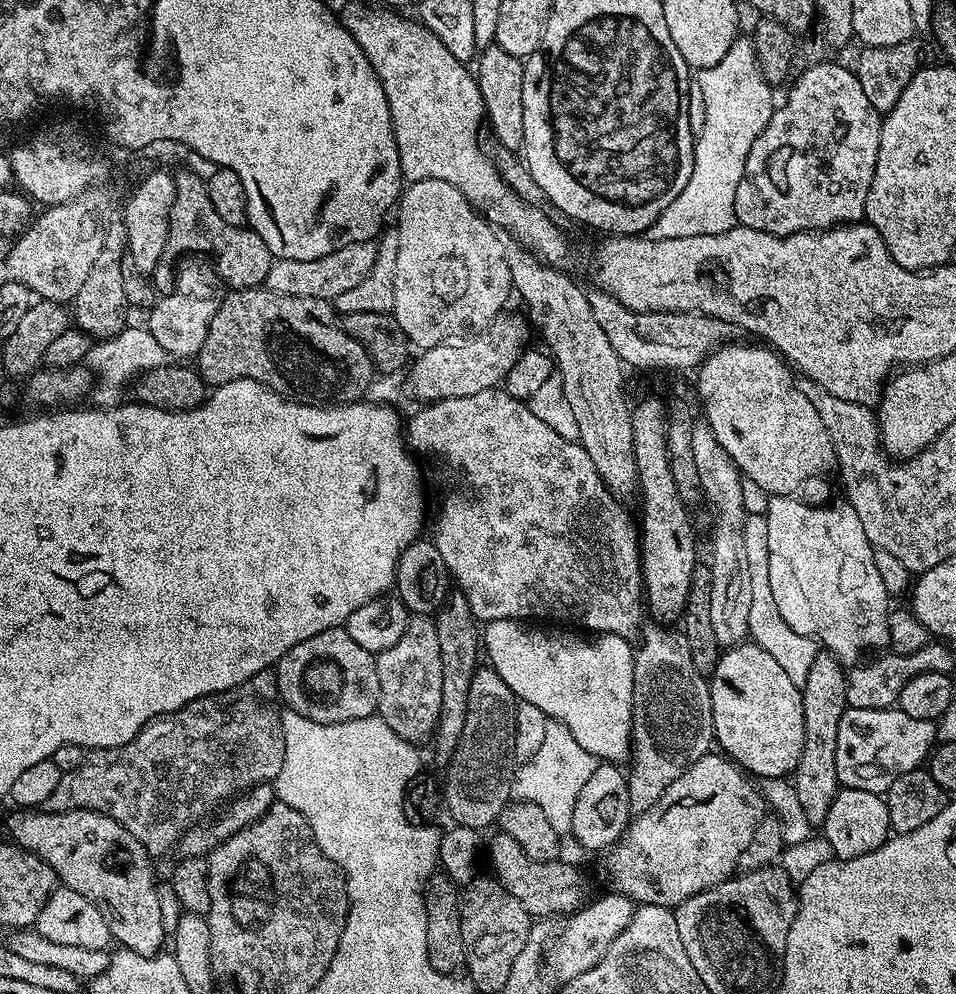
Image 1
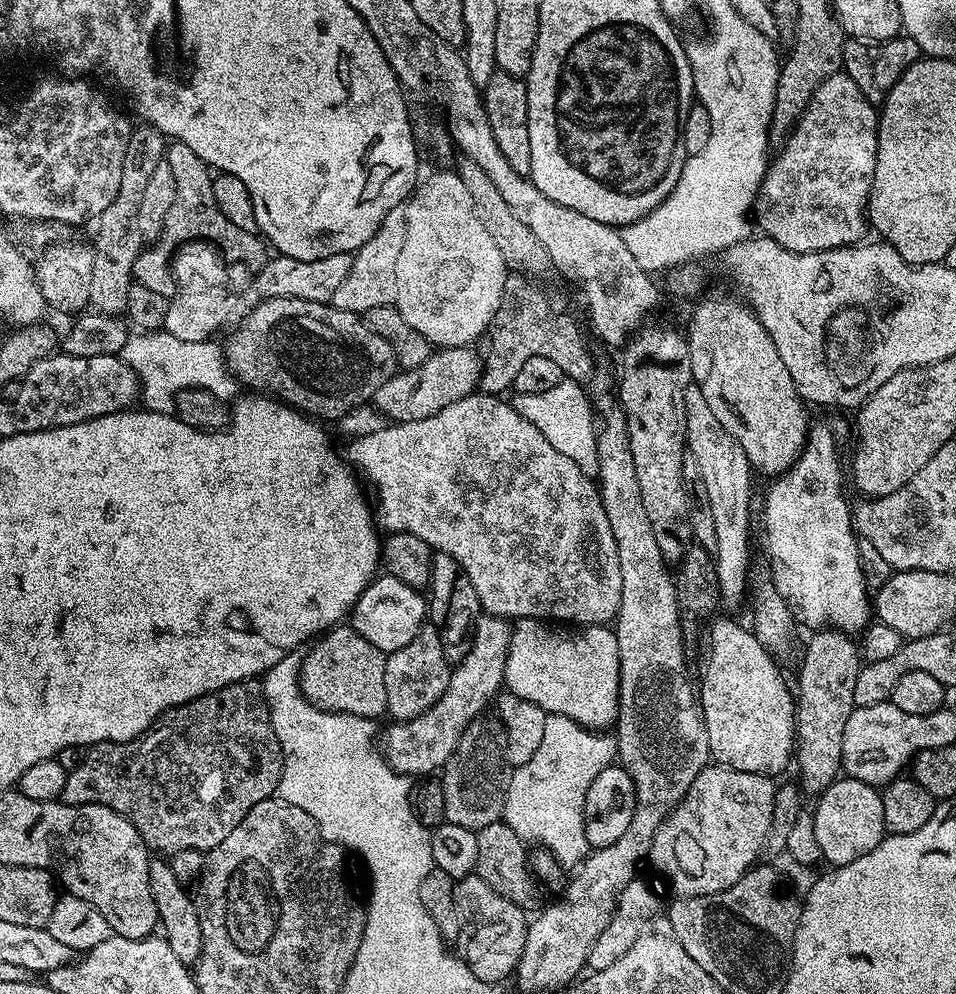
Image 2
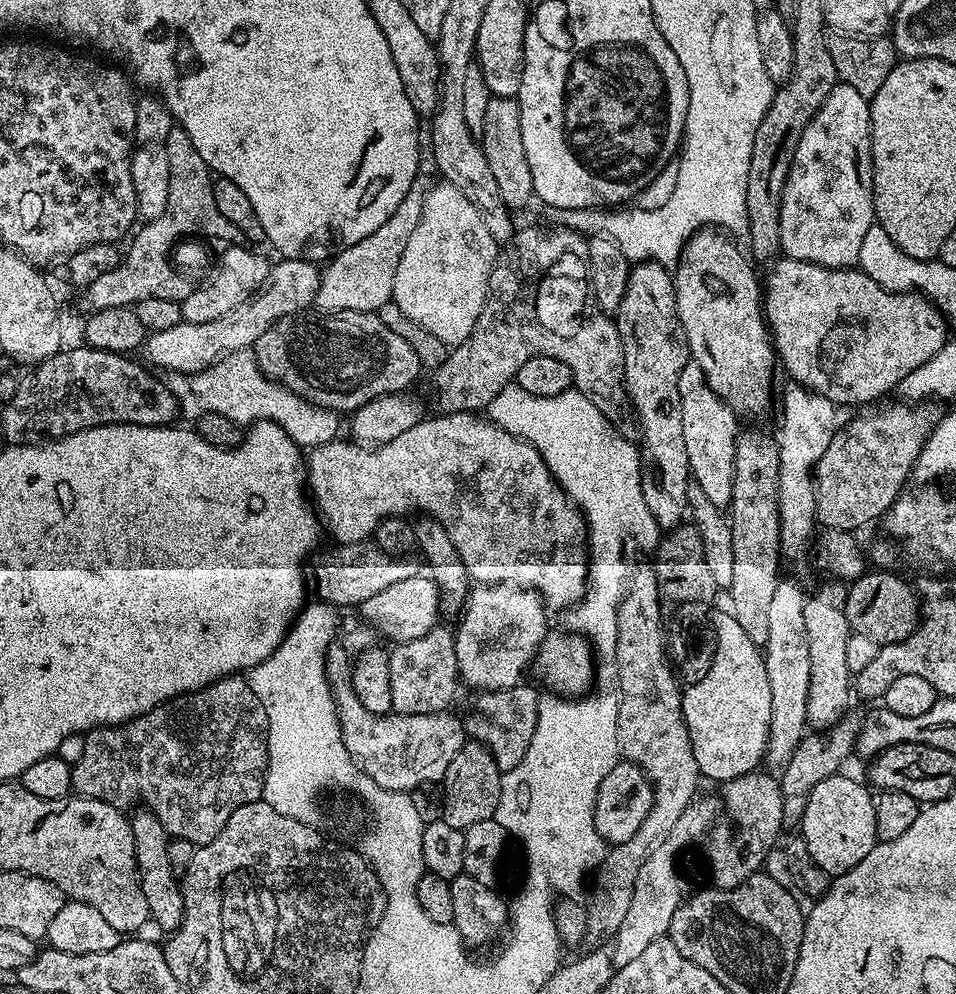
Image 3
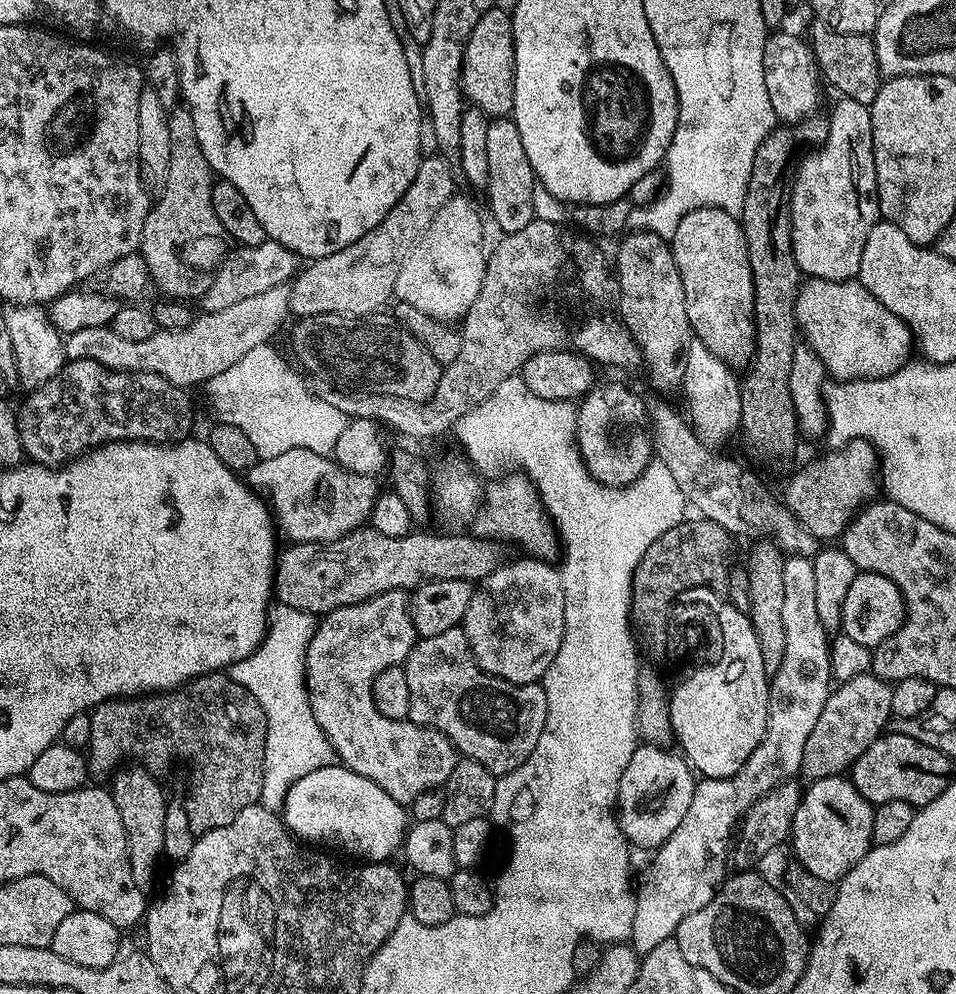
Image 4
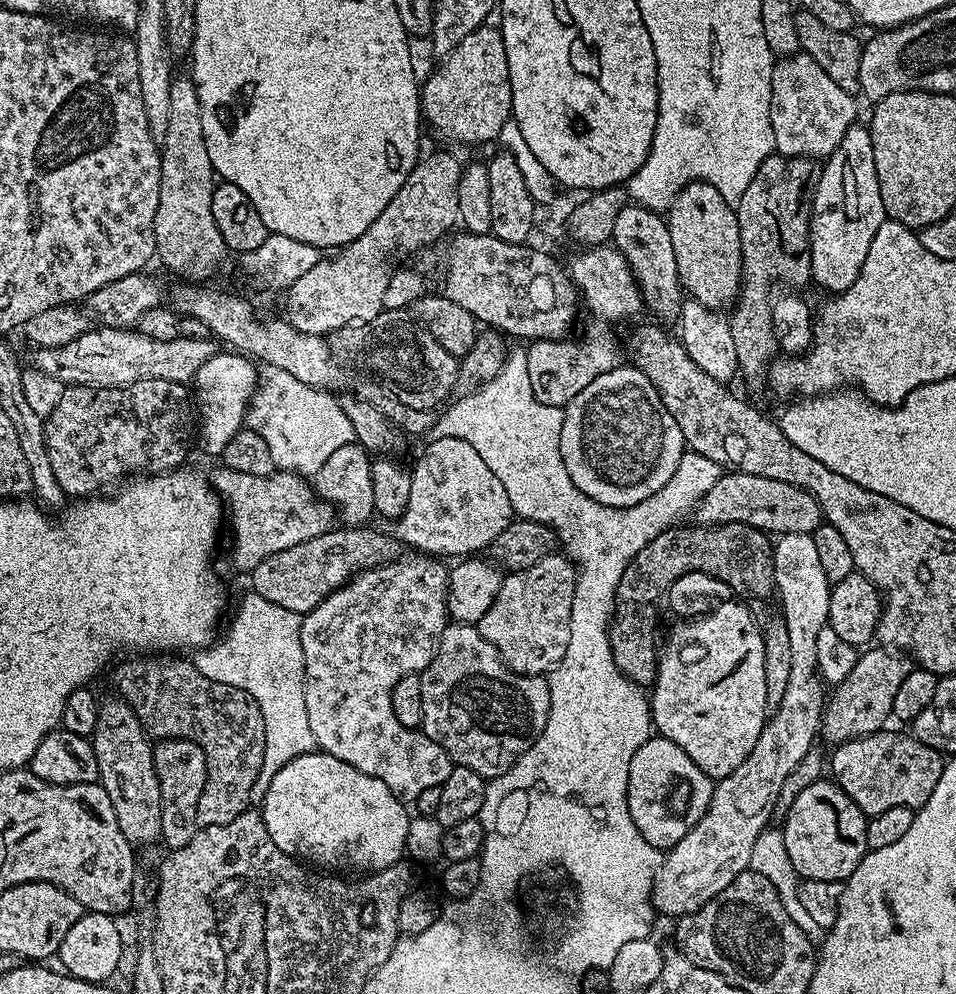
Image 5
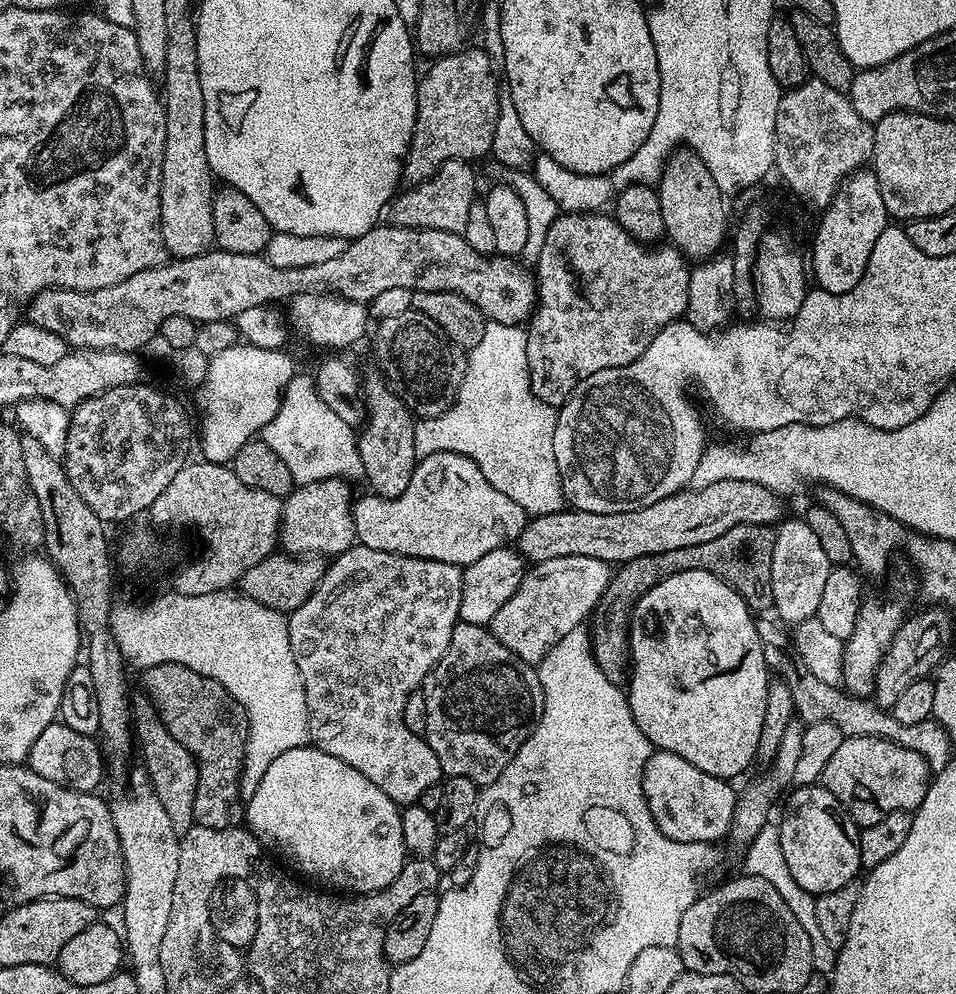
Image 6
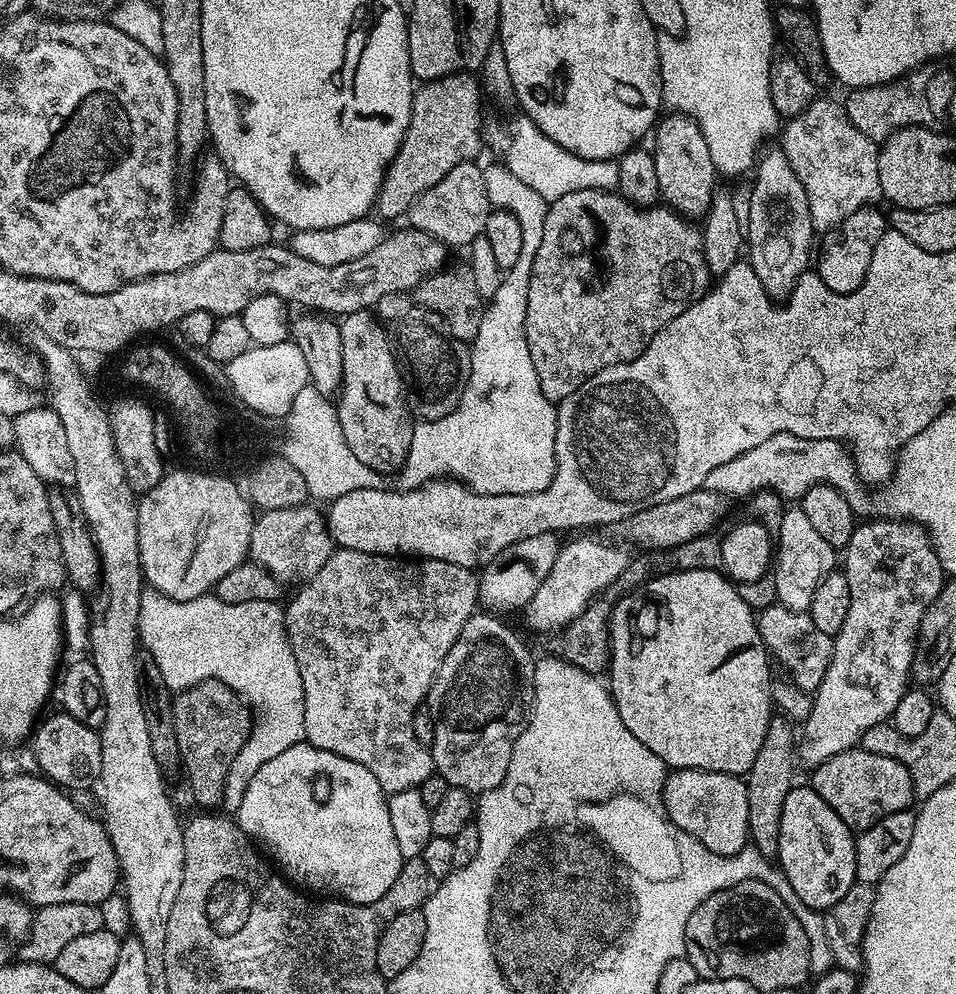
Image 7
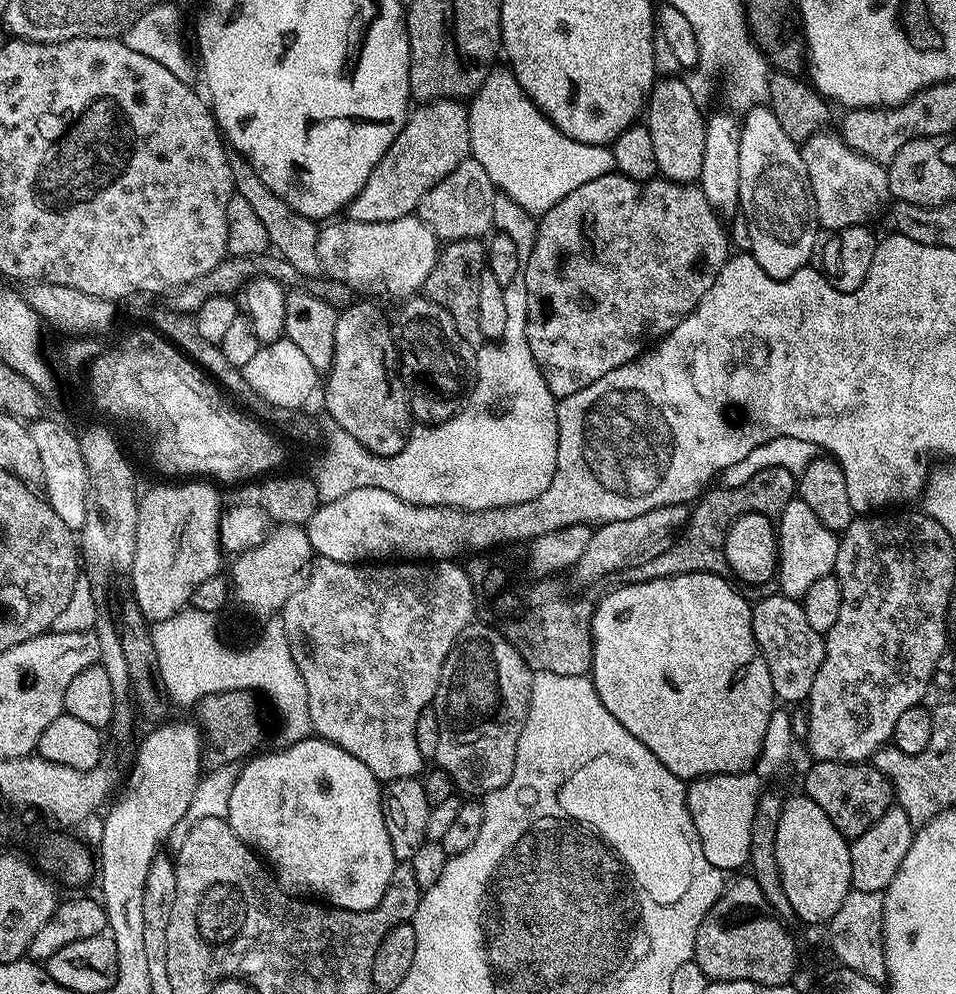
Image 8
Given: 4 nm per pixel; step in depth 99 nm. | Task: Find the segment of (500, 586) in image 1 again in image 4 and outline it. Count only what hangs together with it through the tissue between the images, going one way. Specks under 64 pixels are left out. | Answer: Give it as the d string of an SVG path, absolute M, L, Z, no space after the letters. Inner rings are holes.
M286 450L286 454L278 454L274 458L266 458L265 460L257 459L253 468L248 469L246 473L246 483L248 487L255 488L257 492L266 497L267 503L274 513L274 523L278 529L279 535L283 537L283 539L285 536L285 541L294 544L327 544L328 541L342 538L347 532L353 532L356 528L361 527L372 515L372 507L378 495L376 482L377 481L373 479L373 477L363 476L357 472L348 472L342 465L337 464L335 459L314 454L314 450ZM523 474L517 476L501 475L493 479L492 484L487 485L482 496L482 510L477 512L474 521L475 535L483 536L485 540L499 540L505 545L517 544L521 548L521 553L529 557L555 561L561 555L560 537L556 535L556 528L552 525L552 520L548 516L548 511L544 509L544 504L540 500L540 495L532 487L532 481Z

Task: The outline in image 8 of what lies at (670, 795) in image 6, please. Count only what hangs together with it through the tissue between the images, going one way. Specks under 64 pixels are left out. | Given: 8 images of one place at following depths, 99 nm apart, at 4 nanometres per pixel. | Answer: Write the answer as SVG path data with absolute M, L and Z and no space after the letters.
M754 772L704 776L687 785L690 818L698 830L706 860L716 869L730 872L747 865L750 830L763 788Z

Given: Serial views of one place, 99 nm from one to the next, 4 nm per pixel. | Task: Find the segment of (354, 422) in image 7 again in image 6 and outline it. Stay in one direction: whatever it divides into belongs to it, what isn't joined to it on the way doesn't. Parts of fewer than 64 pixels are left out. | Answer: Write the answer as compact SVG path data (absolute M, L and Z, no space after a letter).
M373 370L362 380L364 411L366 419L359 429L356 449L360 451L360 461L364 467L363 479L373 493L382 498L398 498L416 469L416 420L414 413L398 398L379 371Z

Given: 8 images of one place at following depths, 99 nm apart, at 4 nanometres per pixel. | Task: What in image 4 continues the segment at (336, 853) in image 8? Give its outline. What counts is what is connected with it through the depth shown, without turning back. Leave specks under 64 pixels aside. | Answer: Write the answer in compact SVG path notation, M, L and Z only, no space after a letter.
M339 762L310 770L310 774L298 778L284 799L282 819L284 827L297 840L329 849L341 848L352 855L349 857L364 862L391 861L392 855L401 851L410 827L405 805L394 802L378 782L370 782L370 778L345 768Z

